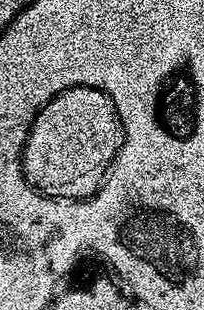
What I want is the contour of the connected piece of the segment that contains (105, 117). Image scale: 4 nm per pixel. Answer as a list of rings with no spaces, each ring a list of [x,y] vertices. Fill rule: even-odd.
[[[68,81],[60,85],[54,99],[40,104],[34,124],[20,137],[17,172],[32,192],[64,193],[70,191],[70,185],[80,173],[94,169],[108,159],[110,153],[116,153],[116,149],[124,152],[131,137],[114,94],[90,82]]]

